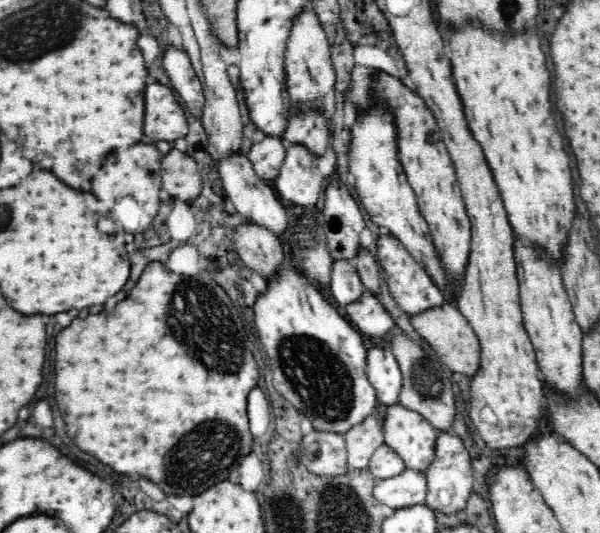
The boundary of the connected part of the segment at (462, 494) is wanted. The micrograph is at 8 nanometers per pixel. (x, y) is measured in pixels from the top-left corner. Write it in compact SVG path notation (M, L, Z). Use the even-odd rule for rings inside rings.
M437 430L435 456L429 468L425 471L427 477L426 505L433 510L439 509L448 516L465 509L469 495L476 489L477 484L472 471L472 458L468 448L458 436L449 431Z

